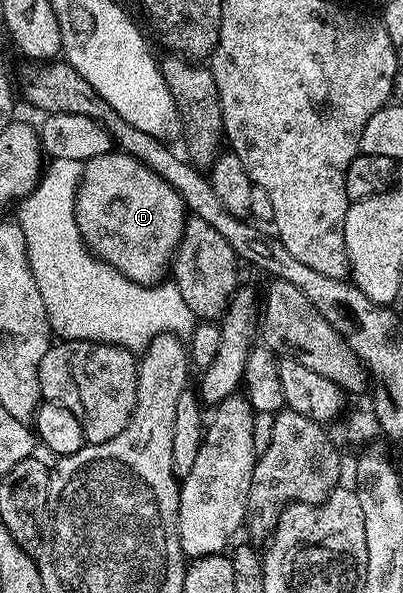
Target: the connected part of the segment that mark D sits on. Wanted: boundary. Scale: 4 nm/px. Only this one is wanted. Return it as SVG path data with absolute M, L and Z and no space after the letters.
M109 152L84 162L80 187L76 189L76 223L84 245L134 284L156 284L169 269L184 231L186 207L182 196L162 176L127 152Z

